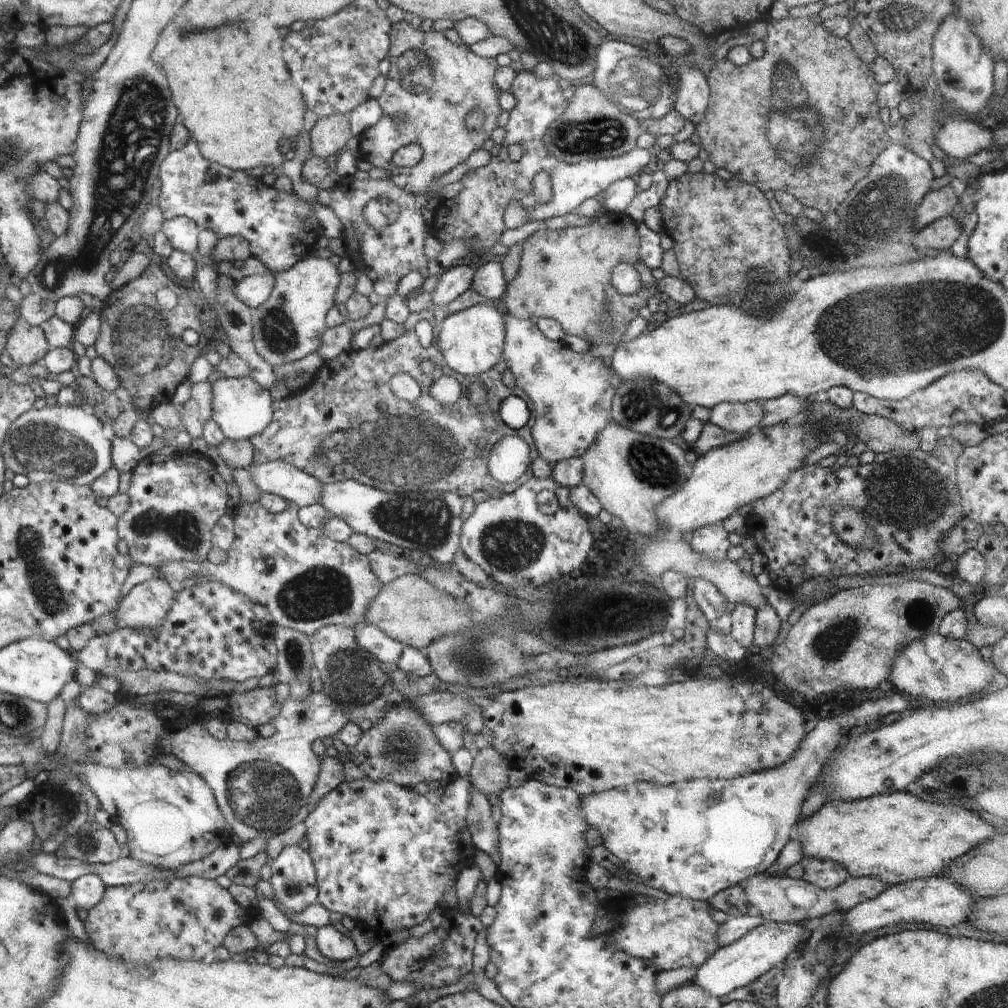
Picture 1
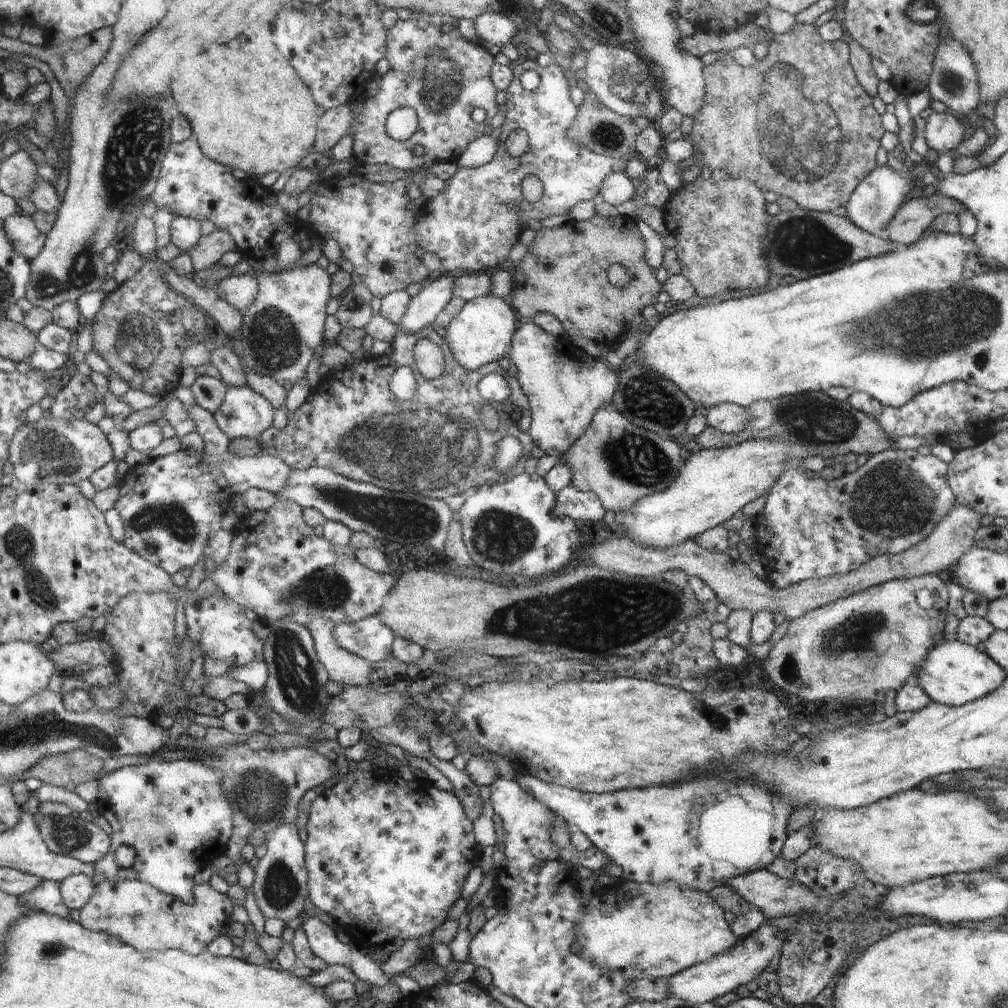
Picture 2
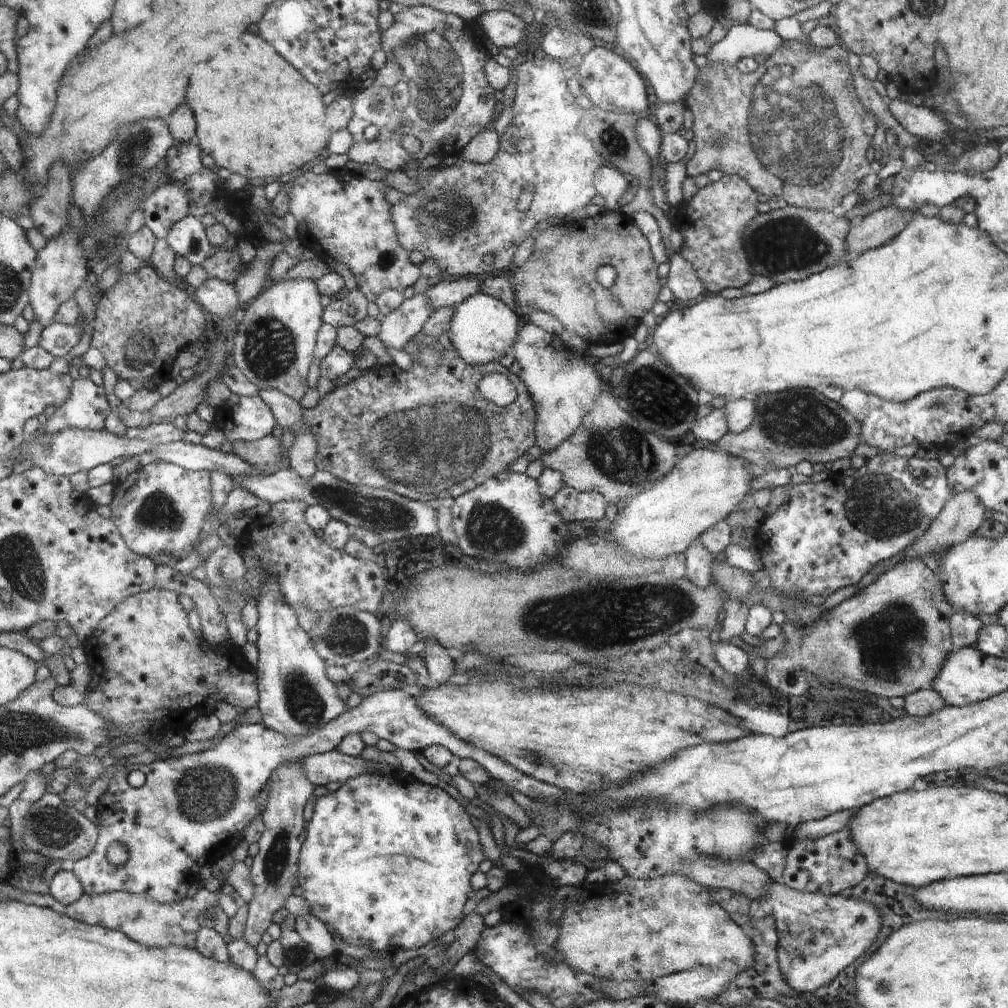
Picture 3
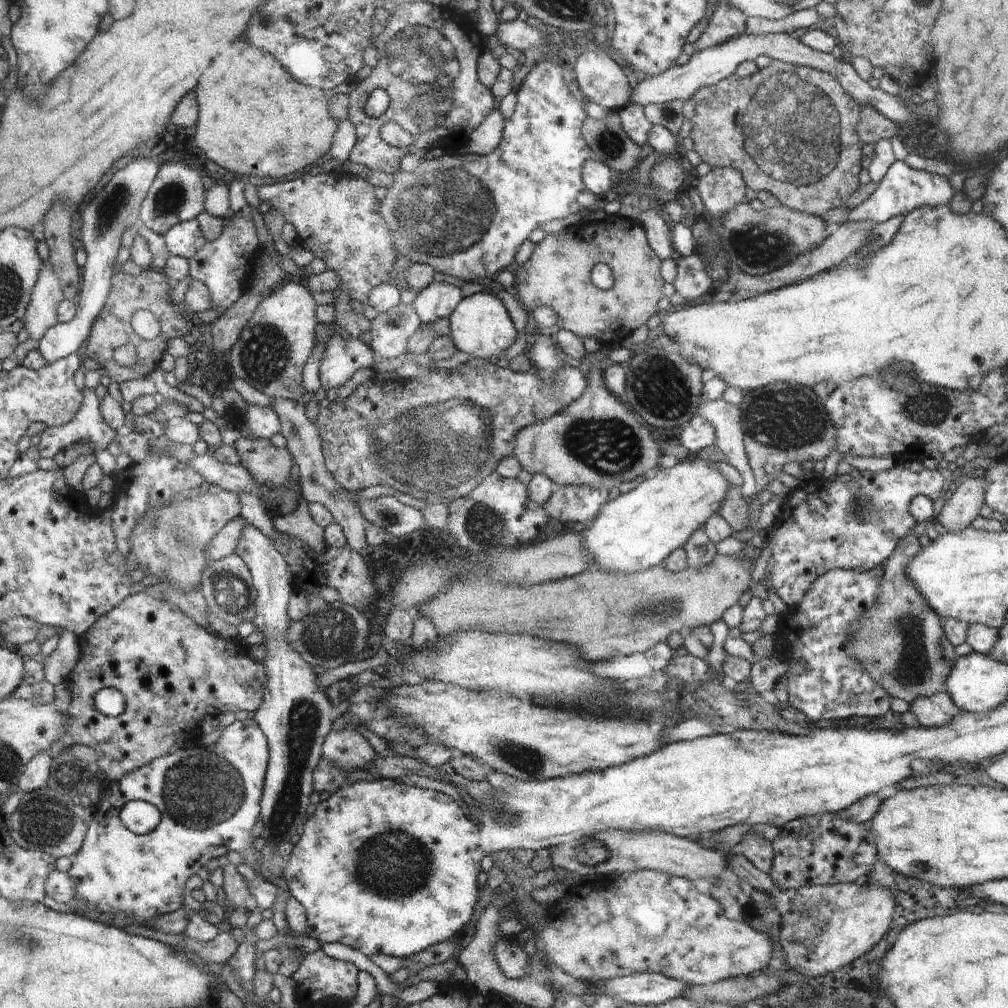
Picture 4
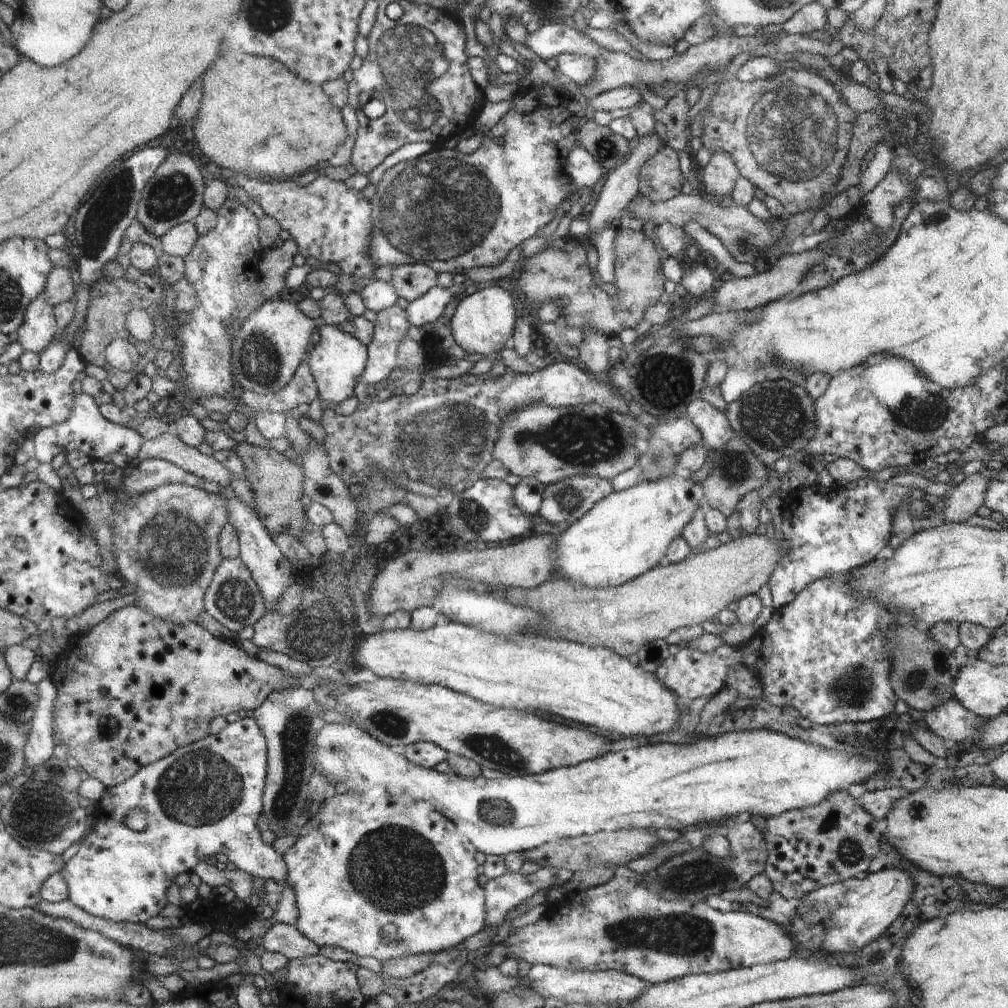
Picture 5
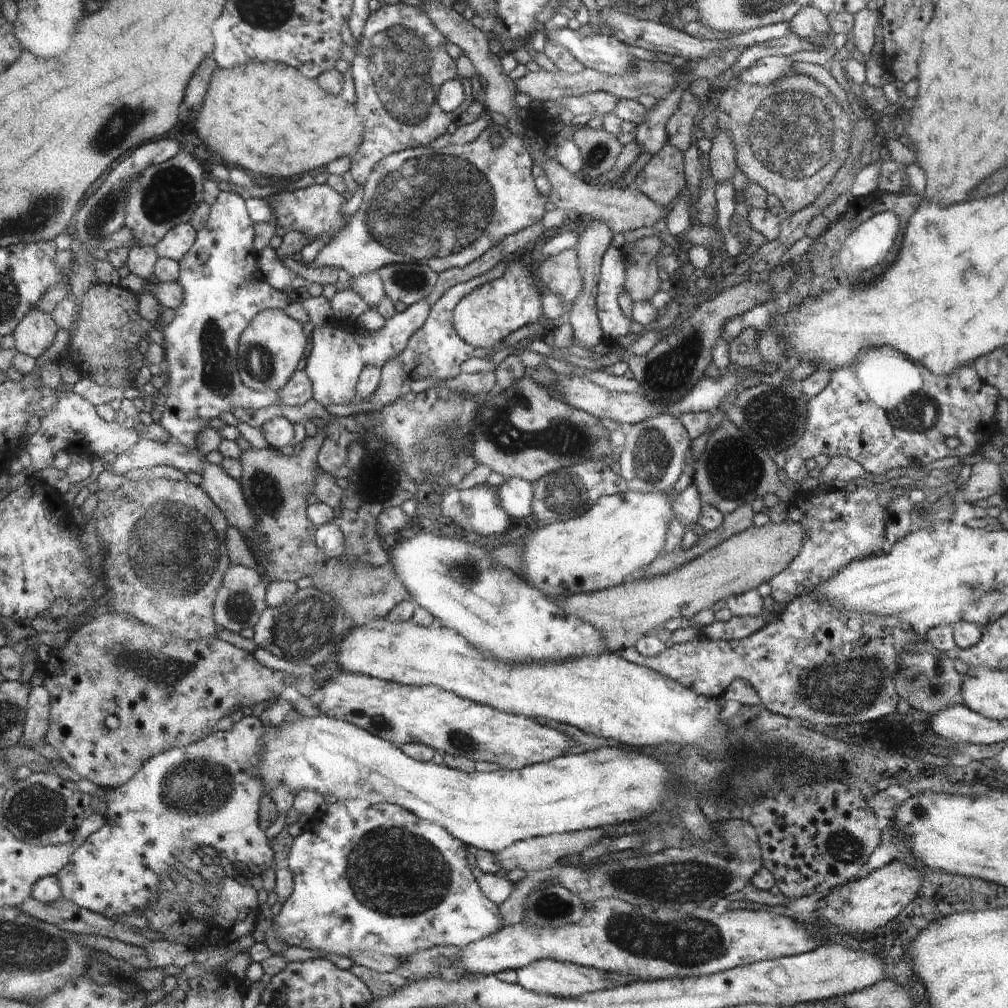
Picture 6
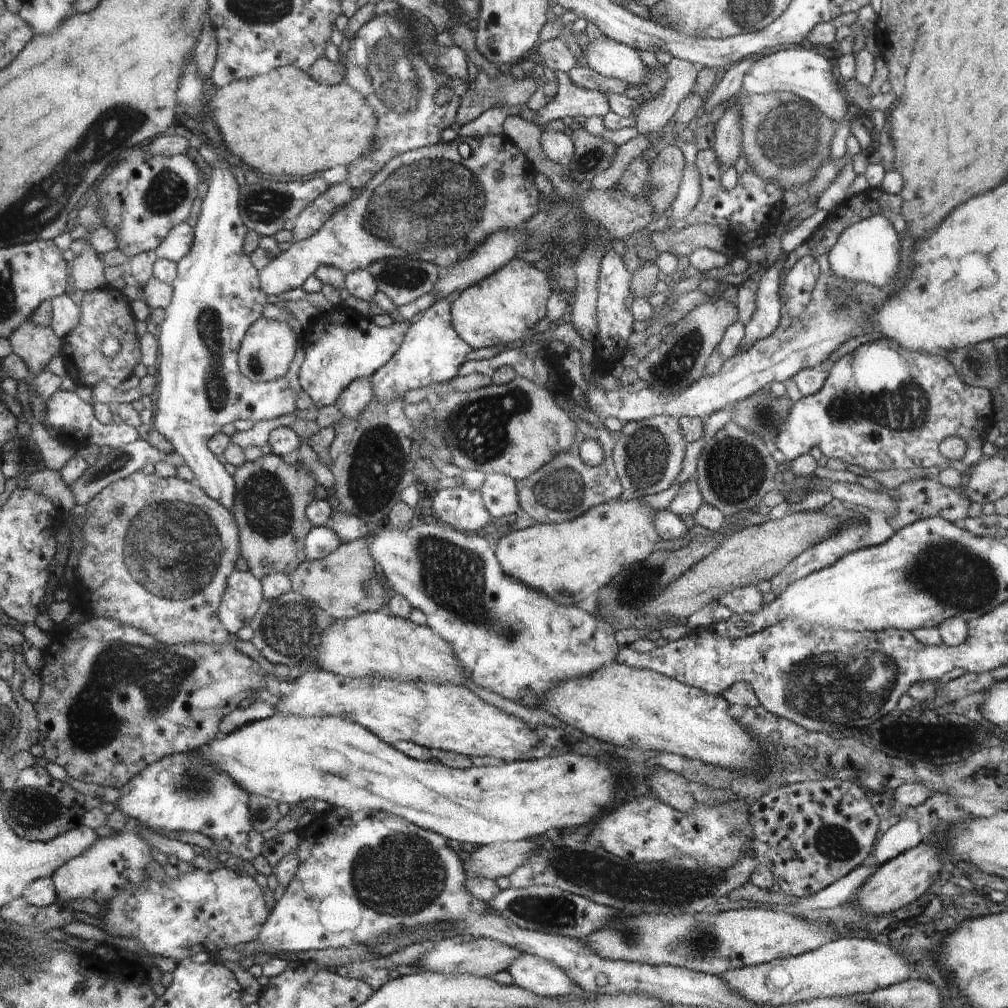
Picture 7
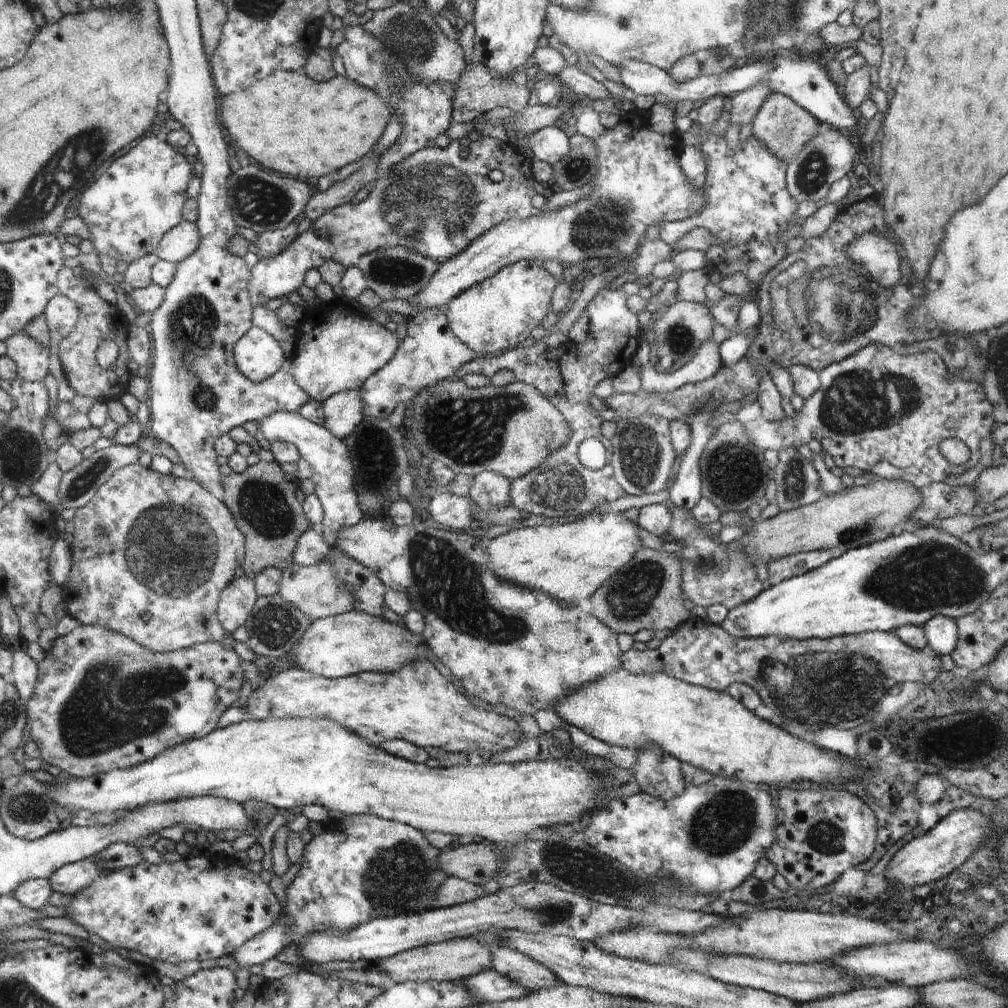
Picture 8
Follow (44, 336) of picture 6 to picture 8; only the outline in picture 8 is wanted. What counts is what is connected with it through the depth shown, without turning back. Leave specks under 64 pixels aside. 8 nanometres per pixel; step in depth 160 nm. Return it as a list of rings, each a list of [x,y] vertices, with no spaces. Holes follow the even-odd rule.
[[[23,331],[6,339],[5,345],[7,346],[5,354],[16,363],[17,376],[22,382],[44,381],[44,377],[49,373],[50,345],[47,347],[36,342]]]

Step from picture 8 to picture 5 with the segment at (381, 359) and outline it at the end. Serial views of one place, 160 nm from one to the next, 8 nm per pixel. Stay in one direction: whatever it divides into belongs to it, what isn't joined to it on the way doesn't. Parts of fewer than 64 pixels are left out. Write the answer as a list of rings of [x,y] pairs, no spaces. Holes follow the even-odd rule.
[[[436,285],[431,290],[428,290],[424,296],[410,301],[406,308],[410,324],[422,327],[443,317],[446,306],[454,298],[458,298],[458,290],[460,290],[460,285],[453,285],[450,288],[441,288]],[[332,325],[319,328],[317,343],[312,347],[310,359],[306,363],[316,382],[320,401],[324,400],[324,402],[333,402],[338,405],[355,395],[354,389],[365,373],[368,358],[368,346],[362,344],[356,337]]]

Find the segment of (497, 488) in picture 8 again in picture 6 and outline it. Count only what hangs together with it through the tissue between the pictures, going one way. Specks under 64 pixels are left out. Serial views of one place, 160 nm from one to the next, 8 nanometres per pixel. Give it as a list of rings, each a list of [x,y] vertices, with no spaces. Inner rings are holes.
[[[520,477],[506,478],[499,486],[502,506],[515,519],[524,518],[533,512],[534,485]]]

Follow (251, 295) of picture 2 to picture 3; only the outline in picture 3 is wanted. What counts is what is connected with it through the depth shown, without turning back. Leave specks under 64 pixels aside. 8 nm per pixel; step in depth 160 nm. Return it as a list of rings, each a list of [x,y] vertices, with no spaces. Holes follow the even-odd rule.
[[[208,278],[192,294],[212,316],[232,316],[241,307],[237,286],[226,279]]]

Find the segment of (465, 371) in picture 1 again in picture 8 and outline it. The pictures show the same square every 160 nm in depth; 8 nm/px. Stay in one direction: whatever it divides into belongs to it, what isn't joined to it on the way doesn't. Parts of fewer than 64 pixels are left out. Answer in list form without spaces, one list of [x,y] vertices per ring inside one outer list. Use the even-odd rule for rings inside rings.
[[[519,260],[509,267],[502,268],[496,275],[483,280],[480,284],[475,284],[452,300],[444,308],[449,329],[478,356],[509,351],[516,344],[524,342],[530,336],[530,332],[548,314],[548,308],[551,307],[550,298],[553,298],[552,292],[556,292],[554,286],[556,286],[556,280],[543,267],[538,266],[538,261]]]

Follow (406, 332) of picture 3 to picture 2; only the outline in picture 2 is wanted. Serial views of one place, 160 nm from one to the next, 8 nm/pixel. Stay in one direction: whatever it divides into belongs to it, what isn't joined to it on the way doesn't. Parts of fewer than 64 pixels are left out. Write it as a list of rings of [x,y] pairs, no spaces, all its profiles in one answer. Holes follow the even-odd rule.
[[[436,276],[432,283],[423,287],[417,296],[411,298],[408,308],[399,322],[400,329],[416,332],[432,325],[438,314],[453,297],[453,276]]]

